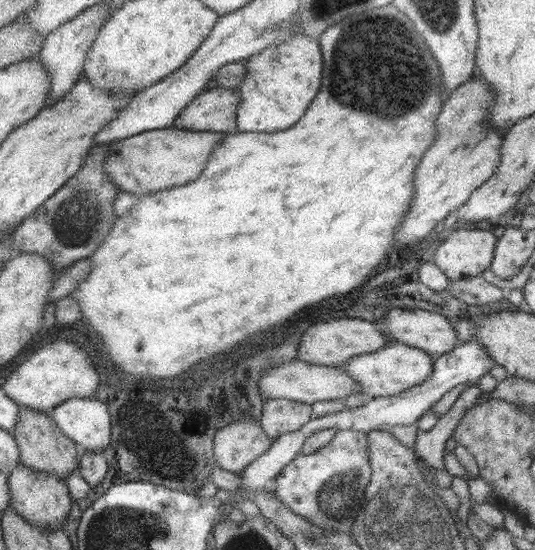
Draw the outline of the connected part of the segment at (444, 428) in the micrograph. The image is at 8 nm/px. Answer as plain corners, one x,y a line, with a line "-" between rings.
477,384
465,388
446,413
438,417
432,429
429,431
417,430
412,449
416,457
425,463
429,463
429,466
435,470
445,470
443,466
445,442
453,434
453,429
459,424
463,414
478,403
479,396
480,390

